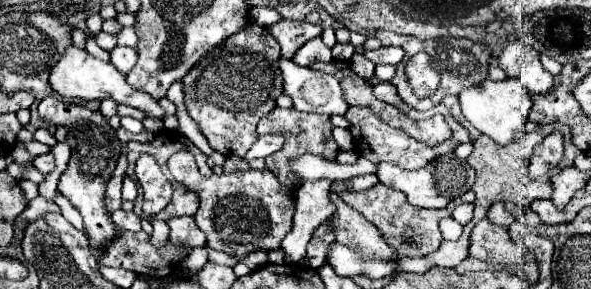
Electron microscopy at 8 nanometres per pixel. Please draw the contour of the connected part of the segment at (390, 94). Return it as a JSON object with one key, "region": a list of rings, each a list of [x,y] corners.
{"region":[[[378,83],[374,85],[374,95],[386,103],[392,103],[396,107],[406,107],[406,103],[396,95],[396,87],[390,83]]]}

